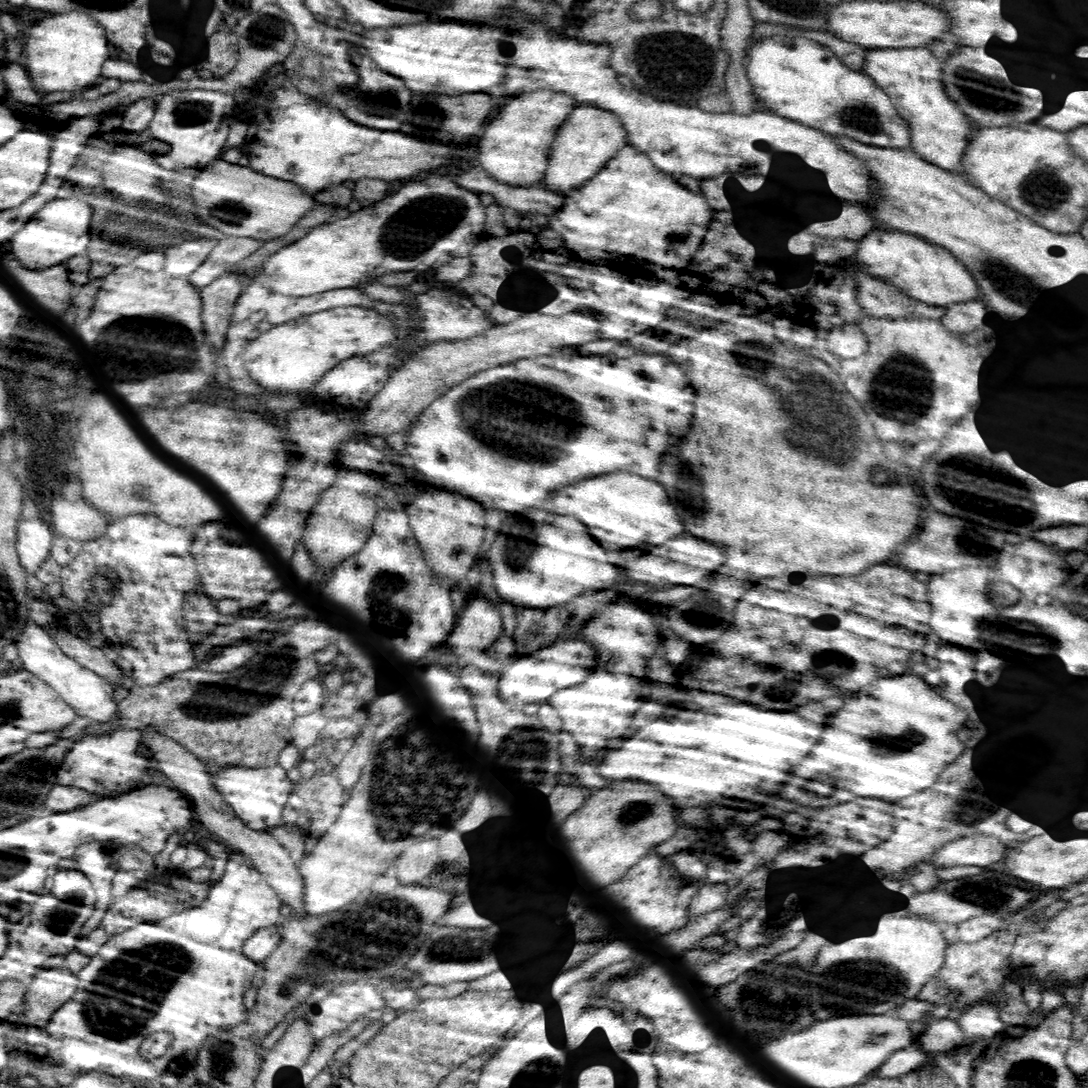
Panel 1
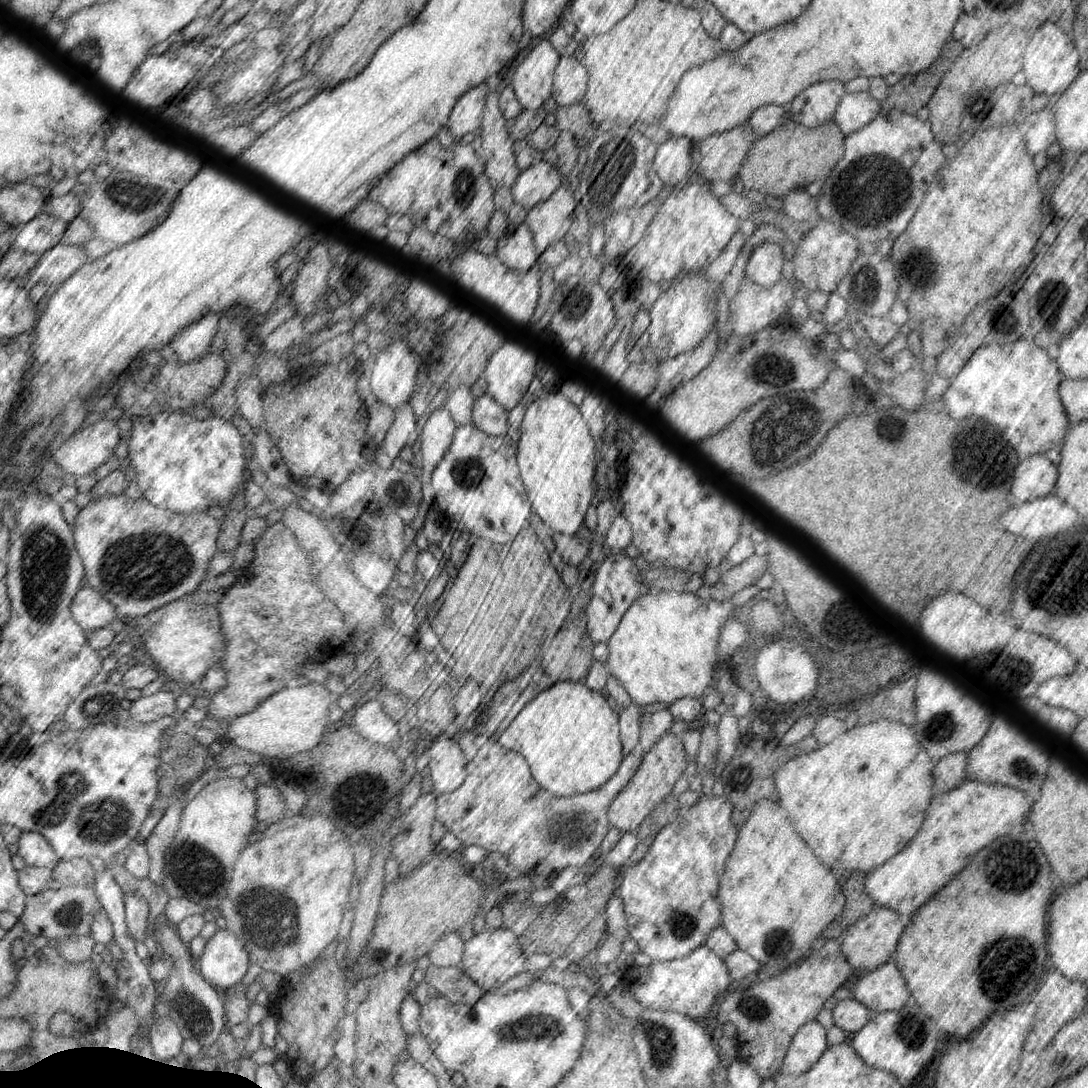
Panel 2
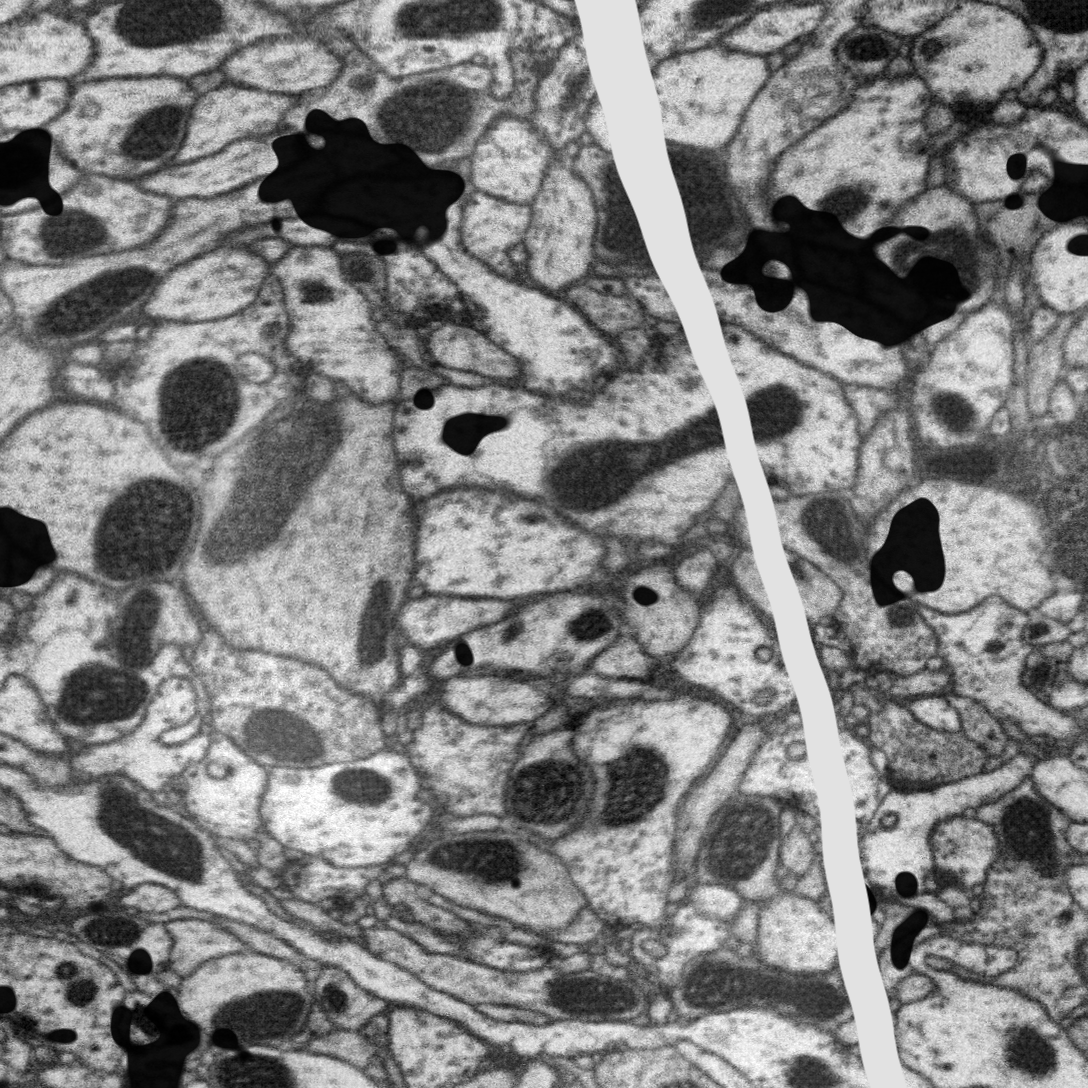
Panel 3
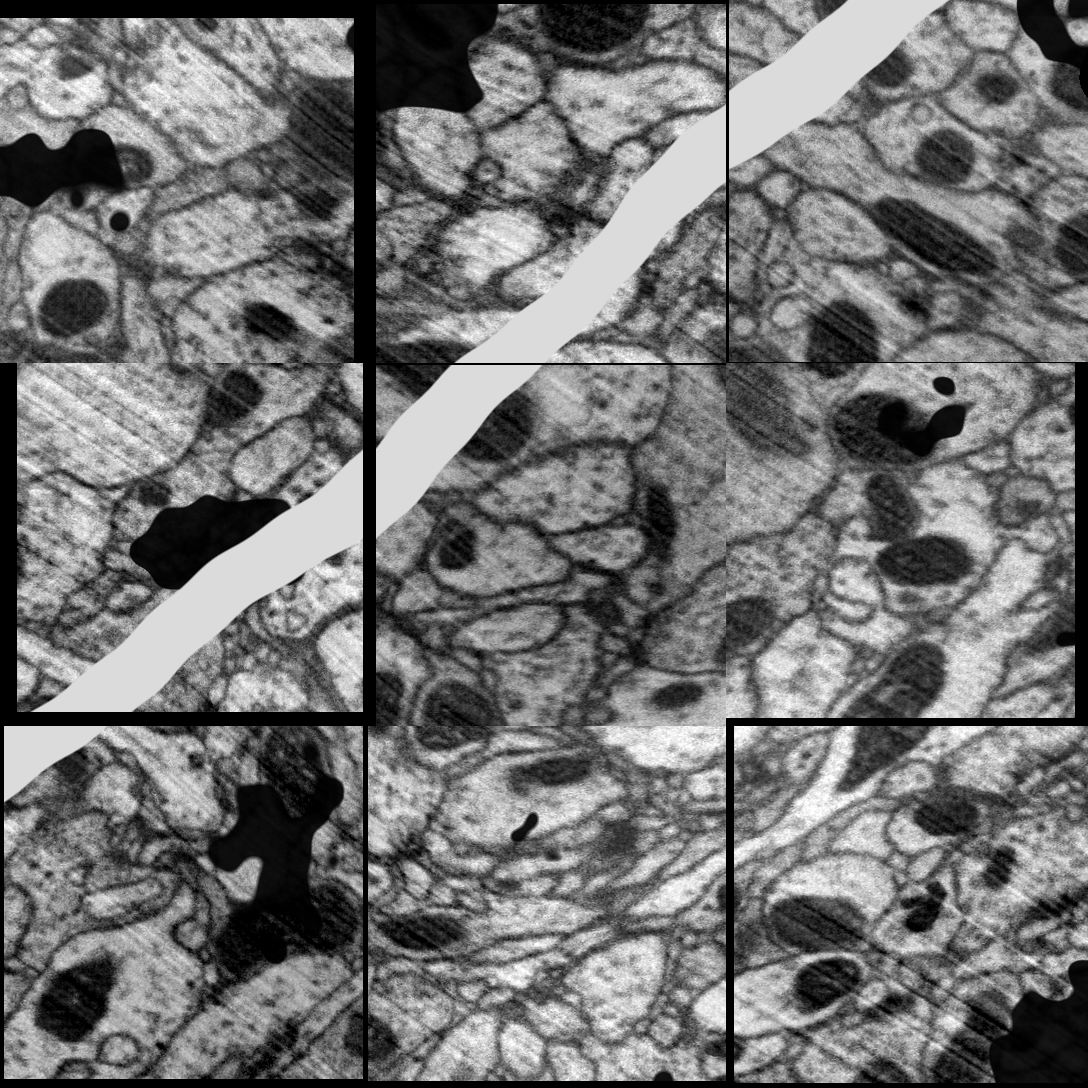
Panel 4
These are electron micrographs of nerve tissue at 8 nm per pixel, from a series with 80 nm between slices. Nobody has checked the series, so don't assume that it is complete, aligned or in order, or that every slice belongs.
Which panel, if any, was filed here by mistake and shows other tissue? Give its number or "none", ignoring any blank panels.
2

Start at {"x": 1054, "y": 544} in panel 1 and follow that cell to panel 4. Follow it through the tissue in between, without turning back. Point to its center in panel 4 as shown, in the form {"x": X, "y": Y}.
{"x": 996, "y": 460}

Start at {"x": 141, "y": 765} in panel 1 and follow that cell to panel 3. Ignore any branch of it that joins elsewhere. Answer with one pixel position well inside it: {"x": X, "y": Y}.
{"x": 1076, "y": 793}

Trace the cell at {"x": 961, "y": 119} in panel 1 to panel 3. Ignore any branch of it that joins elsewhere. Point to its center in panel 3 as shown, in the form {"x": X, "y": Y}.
{"x": 230, "y": 113}

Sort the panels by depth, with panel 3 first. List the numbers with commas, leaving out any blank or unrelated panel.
3, 4, 1

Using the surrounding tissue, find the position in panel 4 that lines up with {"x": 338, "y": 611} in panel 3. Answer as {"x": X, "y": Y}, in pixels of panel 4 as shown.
{"x": 701, "y": 528}

